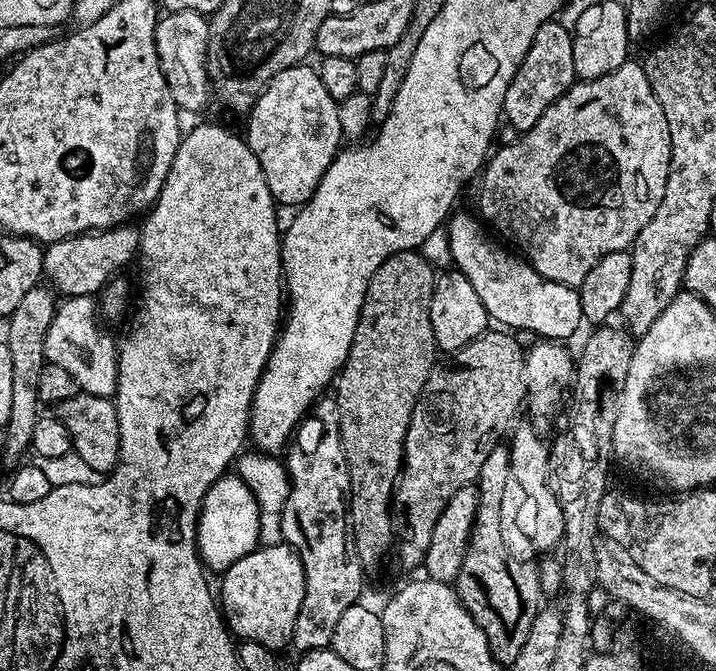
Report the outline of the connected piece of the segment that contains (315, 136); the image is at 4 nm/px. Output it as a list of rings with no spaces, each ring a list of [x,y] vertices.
[[[296,64],[282,70],[268,83],[247,117],[246,139],[258,166],[262,166],[266,186],[270,186],[277,205],[285,204],[291,210],[307,204],[342,148],[338,101],[326,94],[319,71],[308,67]]]

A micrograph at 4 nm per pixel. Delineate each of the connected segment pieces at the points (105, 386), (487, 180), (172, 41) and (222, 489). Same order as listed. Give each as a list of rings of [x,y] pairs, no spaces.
[[[67,297],[57,307],[50,330],[46,330],[44,358],[47,363],[62,366],[62,370],[67,370],[70,378],[74,378],[74,382],[78,385],[79,391],[112,398],[116,395],[120,357],[117,341],[112,341],[111,334],[103,326],[105,327],[100,309],[93,297]]]
[[[630,58],[602,78],[573,84],[529,132],[521,135],[520,141],[514,146],[497,147],[487,157],[479,177],[479,215],[489,225],[492,223],[505,241],[513,240],[524,251],[523,259],[542,278],[579,289],[586,274],[606,254],[631,249],[642,226],[654,218],[654,210],[666,194],[671,157],[666,114],[662,114],[643,67]]]
[[[178,10],[161,15],[156,23],[156,49],[160,69],[168,83],[177,109],[196,112],[210,104],[208,78],[208,22],[209,17],[194,10]]]
[[[238,474],[221,476],[204,495],[200,521],[196,523],[196,547],[200,559],[216,574],[223,574],[238,558],[250,554],[260,541],[260,507],[246,482]]]

